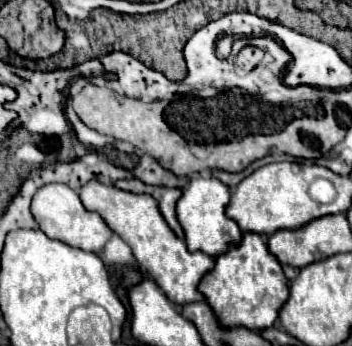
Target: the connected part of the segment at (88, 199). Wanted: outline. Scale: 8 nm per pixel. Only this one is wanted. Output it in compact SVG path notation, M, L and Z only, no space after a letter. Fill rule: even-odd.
M89 181L79 189L79 197L89 211L95 211L103 221L131 247L133 257L141 271L151 275L167 299L175 305L185 305L191 301L203 301L203 295L197 291L199 279L213 269L215 259L207 253L187 251L185 241L181 241L165 223L157 201L151 195L137 195L121 191L115 185L105 185L99 181Z

